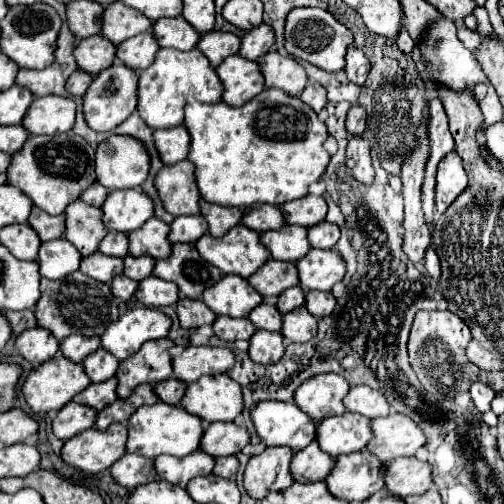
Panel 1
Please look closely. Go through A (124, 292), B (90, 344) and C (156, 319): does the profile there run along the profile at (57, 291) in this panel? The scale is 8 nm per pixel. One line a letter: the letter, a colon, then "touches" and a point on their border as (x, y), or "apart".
A: touches (112, 292)
B: touches (81, 334)
C: touches (108, 324)

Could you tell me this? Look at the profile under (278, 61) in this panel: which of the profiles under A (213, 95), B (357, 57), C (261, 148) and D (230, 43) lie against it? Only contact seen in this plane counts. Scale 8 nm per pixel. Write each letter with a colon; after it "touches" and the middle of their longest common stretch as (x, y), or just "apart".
A: apart
B: apart
C: touches (283, 91)
D: apart

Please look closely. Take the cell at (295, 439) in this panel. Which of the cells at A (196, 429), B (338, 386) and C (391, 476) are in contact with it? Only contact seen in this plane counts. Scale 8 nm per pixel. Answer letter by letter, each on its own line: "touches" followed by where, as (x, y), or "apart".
A: apart
B: touches (304, 412)
C: apart

